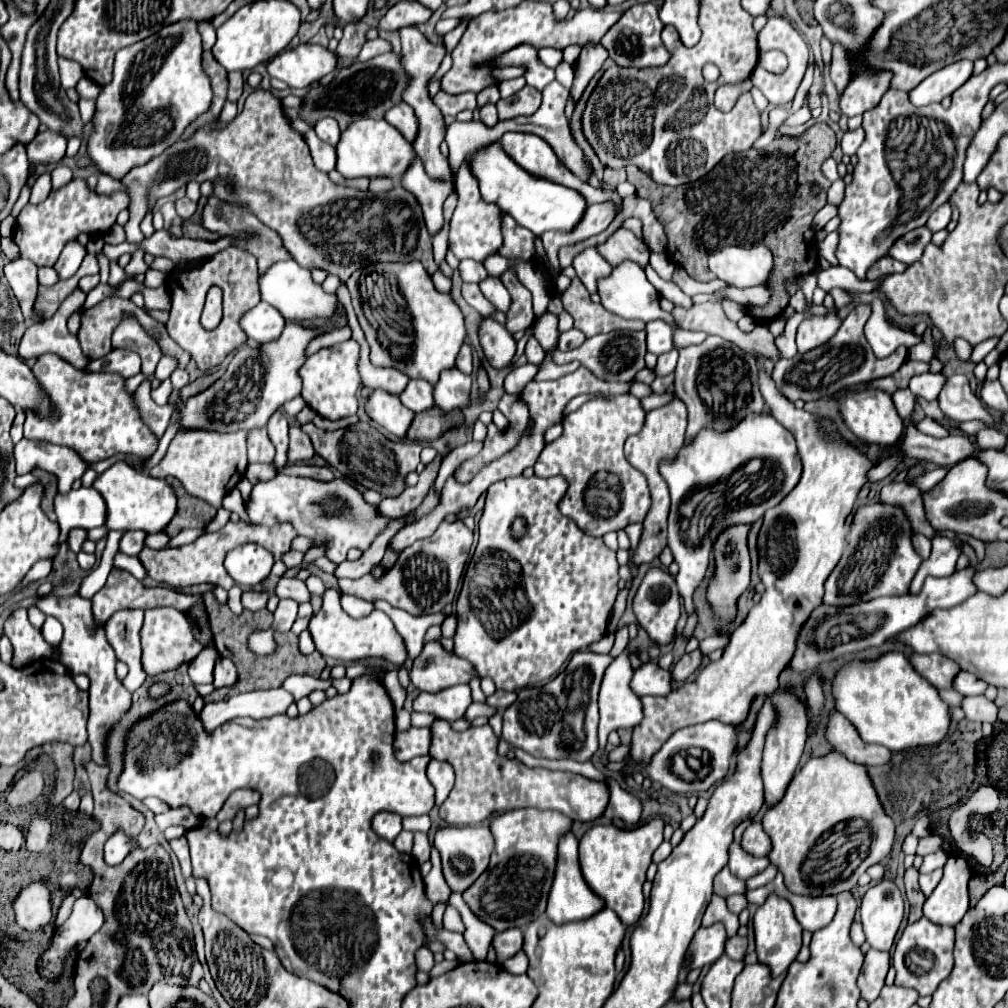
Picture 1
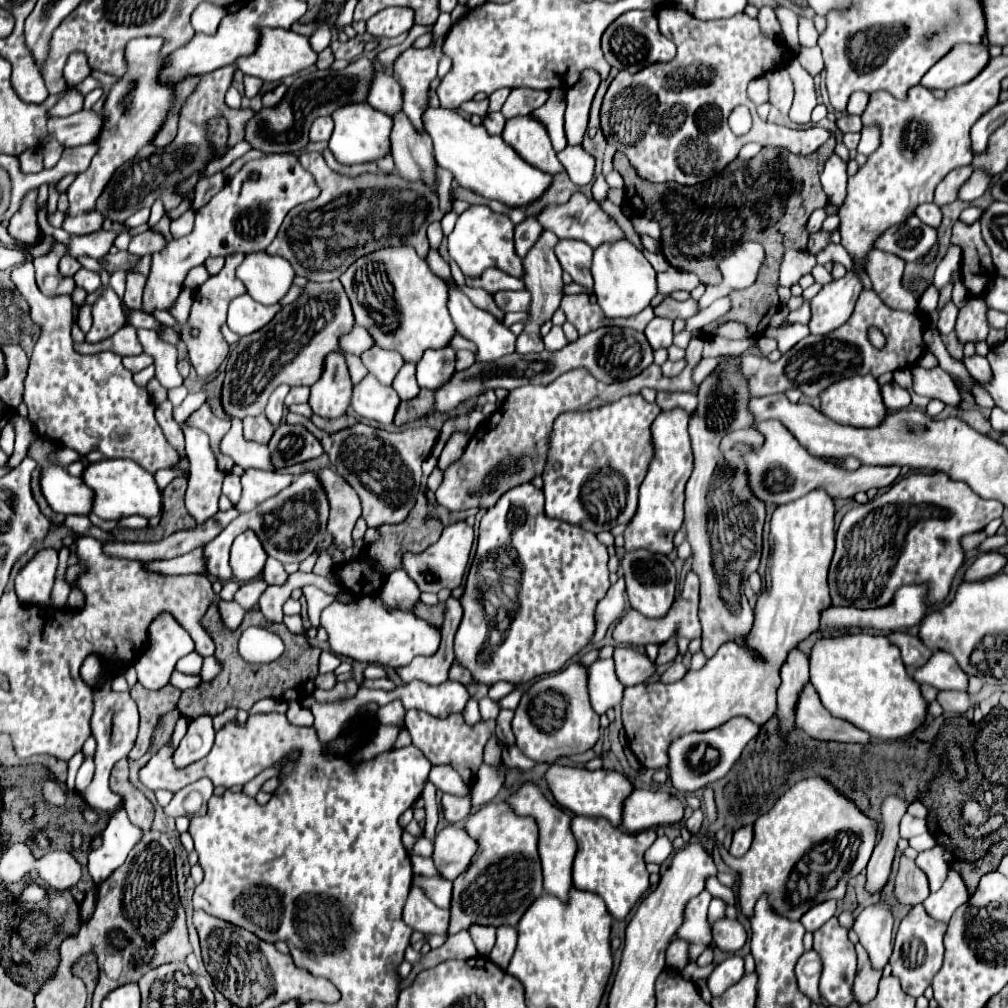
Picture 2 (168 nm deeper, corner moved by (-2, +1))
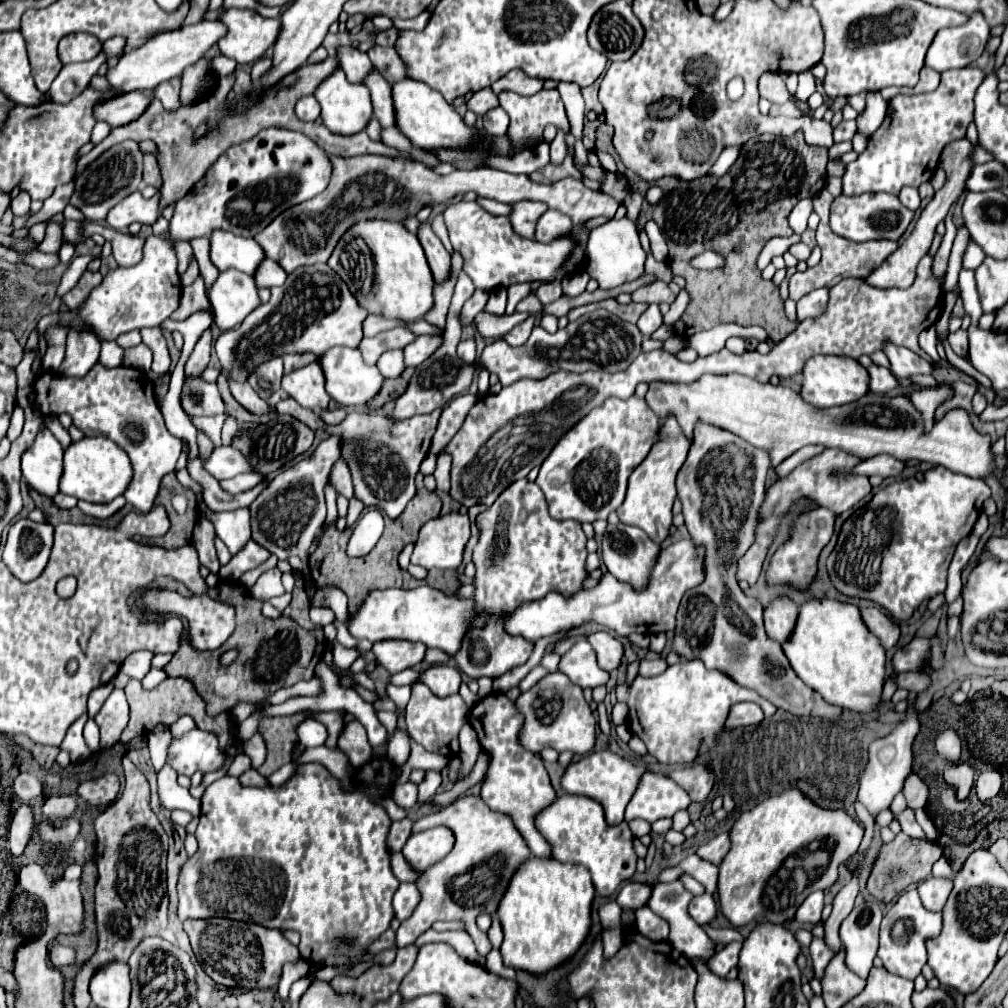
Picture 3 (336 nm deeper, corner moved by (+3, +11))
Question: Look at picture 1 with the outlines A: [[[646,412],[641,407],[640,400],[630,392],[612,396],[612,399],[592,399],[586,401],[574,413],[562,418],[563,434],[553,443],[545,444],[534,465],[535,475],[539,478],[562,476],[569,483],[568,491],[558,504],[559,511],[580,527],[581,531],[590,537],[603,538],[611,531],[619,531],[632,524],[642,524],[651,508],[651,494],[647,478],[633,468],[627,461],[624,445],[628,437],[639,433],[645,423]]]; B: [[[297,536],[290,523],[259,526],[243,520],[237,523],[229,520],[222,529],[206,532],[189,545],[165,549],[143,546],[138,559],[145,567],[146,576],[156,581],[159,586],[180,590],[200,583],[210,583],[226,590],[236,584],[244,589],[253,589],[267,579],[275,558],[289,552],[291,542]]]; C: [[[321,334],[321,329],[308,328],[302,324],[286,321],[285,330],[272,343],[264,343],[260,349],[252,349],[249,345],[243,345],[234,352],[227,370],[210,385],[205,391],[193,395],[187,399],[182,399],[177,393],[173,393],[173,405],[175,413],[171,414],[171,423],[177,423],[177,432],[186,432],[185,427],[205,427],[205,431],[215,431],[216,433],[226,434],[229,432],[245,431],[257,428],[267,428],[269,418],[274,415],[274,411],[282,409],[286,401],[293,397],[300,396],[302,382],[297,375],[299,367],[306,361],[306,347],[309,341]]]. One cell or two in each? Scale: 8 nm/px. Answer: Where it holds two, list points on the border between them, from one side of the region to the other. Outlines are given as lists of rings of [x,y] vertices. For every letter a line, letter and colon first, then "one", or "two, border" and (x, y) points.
A: one
B: two, border (275, 557), (257, 542), (246, 542), (233, 548), (224, 557), (223, 565), (236, 583)
C: one

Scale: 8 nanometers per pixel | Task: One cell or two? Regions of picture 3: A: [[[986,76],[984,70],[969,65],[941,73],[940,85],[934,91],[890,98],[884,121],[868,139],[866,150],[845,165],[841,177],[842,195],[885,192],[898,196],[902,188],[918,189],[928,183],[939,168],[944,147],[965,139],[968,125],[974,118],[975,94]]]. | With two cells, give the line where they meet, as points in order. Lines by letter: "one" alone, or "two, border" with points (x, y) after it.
A: one

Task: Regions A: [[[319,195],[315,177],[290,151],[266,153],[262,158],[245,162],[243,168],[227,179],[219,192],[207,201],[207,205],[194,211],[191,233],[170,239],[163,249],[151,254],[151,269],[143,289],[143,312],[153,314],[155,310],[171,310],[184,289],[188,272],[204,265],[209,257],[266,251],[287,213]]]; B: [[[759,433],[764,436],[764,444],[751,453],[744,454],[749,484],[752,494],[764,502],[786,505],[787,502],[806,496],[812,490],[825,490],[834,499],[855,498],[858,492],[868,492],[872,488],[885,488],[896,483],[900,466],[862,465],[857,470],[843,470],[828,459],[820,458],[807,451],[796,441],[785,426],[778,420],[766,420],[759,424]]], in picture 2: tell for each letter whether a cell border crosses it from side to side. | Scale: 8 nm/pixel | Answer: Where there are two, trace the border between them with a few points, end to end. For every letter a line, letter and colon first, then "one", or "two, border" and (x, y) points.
A: one
B: one

